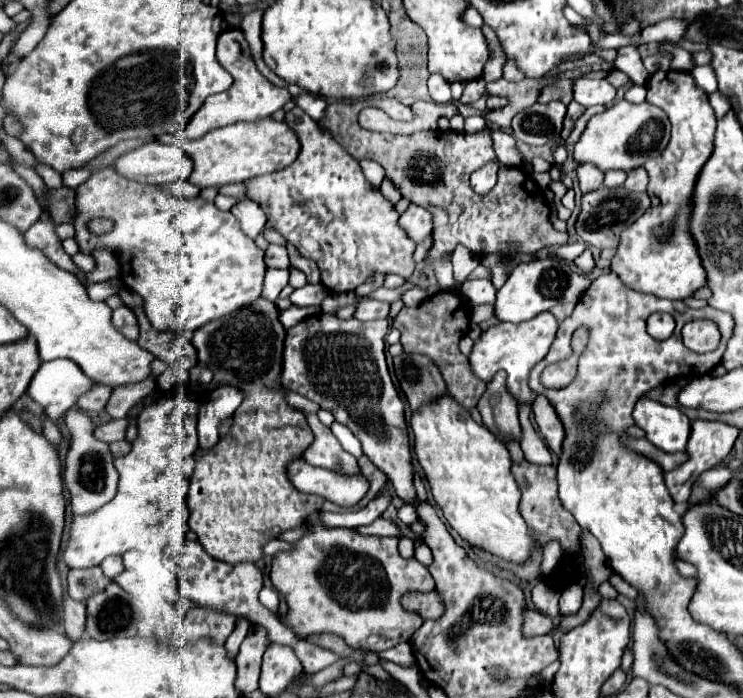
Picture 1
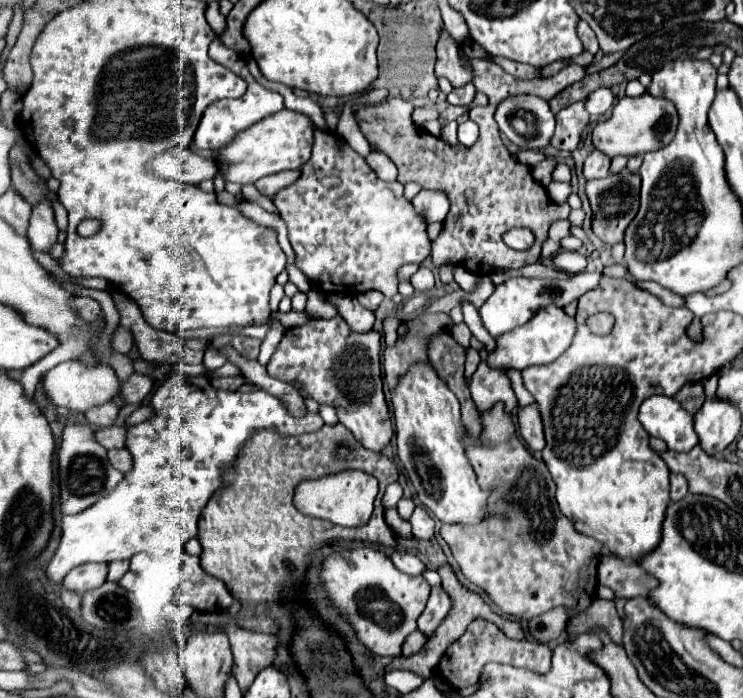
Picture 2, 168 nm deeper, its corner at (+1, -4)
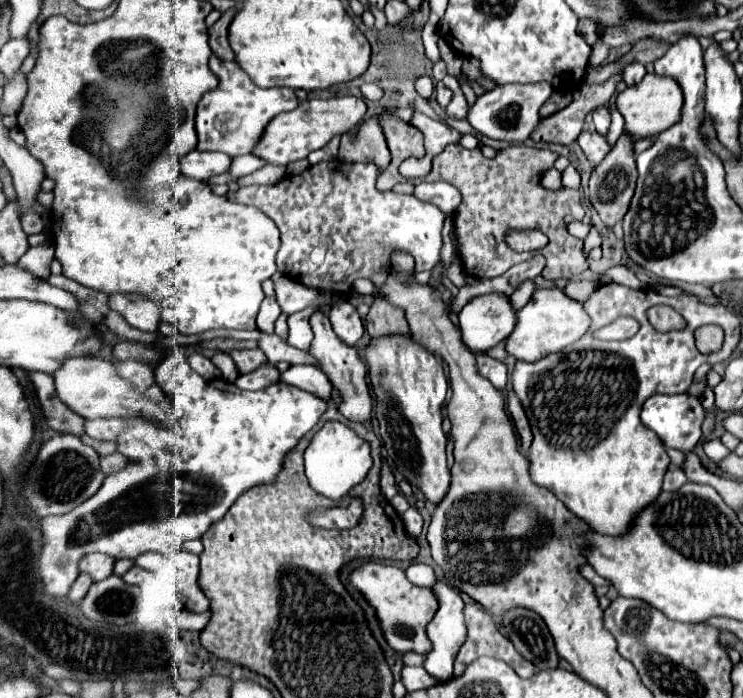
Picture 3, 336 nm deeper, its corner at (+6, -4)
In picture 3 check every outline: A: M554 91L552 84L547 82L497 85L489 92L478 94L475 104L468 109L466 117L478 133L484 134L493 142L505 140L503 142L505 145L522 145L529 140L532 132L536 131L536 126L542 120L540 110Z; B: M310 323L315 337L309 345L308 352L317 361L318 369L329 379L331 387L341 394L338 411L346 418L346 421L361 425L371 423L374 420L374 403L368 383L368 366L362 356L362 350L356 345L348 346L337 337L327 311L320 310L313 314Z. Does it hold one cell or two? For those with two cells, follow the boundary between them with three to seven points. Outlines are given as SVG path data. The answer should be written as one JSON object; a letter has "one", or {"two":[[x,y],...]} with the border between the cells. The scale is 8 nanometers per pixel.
{"A":"one","B":"one"}

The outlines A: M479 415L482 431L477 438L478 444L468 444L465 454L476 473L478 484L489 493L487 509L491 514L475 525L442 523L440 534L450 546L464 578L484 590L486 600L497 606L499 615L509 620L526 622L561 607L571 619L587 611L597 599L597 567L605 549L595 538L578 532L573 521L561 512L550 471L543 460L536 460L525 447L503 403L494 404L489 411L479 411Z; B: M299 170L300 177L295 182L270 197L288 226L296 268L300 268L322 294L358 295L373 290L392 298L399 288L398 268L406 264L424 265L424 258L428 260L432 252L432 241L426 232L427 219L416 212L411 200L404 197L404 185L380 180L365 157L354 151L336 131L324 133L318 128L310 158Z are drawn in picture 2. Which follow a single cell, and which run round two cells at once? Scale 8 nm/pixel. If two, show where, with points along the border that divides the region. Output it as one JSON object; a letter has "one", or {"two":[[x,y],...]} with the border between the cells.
{"A":"one","B":"one"}

